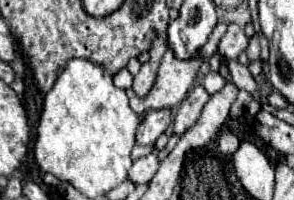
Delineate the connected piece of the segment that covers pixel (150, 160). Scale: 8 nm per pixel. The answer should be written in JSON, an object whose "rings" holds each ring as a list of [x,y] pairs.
{"rings":[[[150,153],[150,155],[146,155],[146,157],[140,157],[138,161],[134,161],[132,163],[132,167],[130,167],[130,171],[128,171],[128,179],[132,181],[132,183],[148,183],[152,177],[154,177],[154,173],[156,173],[156,169],[158,169],[158,157],[156,157],[156,153]]]}

